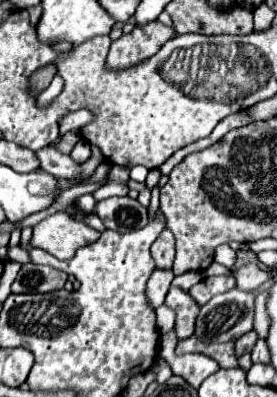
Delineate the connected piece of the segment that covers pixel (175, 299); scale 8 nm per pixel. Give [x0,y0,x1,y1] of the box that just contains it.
[165,287,199,339]

